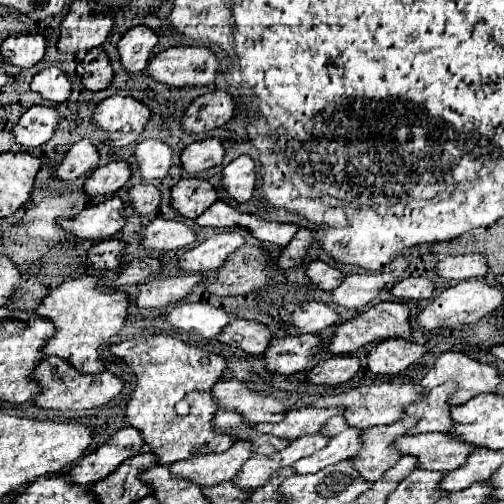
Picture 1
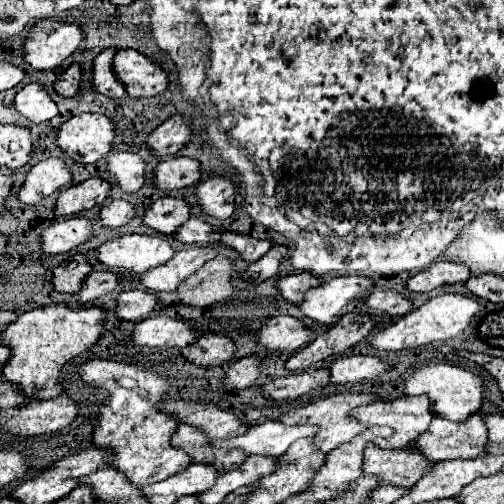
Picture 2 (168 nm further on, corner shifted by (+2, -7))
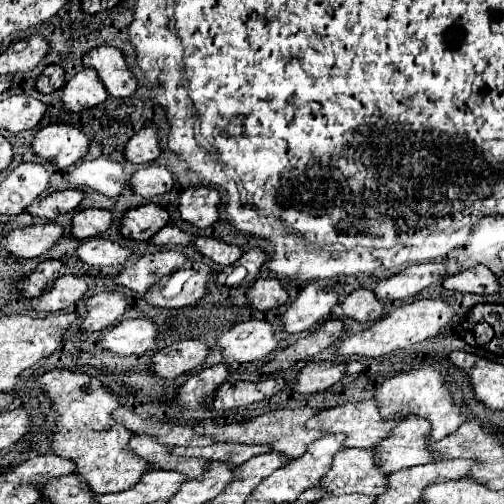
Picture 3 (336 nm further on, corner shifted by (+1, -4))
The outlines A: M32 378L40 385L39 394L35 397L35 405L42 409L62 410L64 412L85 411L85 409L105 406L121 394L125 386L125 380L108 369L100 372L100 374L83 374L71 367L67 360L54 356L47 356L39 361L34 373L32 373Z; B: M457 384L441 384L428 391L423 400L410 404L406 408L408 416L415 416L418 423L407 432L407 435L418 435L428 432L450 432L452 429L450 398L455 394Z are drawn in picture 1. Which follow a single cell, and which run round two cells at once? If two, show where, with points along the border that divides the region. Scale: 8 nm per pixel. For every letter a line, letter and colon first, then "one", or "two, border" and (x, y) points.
A: one
B: one

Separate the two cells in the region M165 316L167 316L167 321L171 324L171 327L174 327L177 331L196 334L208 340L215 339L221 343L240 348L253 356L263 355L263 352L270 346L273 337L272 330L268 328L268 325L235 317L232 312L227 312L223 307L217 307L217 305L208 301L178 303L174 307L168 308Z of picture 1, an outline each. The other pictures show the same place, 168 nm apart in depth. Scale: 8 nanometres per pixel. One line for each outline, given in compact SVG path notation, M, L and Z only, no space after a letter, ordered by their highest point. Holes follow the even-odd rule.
M208 301L178 303L168 308L165 316L175 330L196 334L208 340L219 336L231 319L235 319L232 312L227 312L223 307L217 307Z
M235 317L215 340L240 348L253 356L259 356L268 349L272 337L272 330L268 325Z

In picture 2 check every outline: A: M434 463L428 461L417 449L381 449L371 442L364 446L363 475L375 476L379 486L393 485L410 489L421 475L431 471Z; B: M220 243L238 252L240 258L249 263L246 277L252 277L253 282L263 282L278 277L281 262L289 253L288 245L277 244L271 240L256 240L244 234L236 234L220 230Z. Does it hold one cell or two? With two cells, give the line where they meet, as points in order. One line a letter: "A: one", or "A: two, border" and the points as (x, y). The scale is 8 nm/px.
A: one
B: two, border (273, 243), (265, 253), (249, 264)

